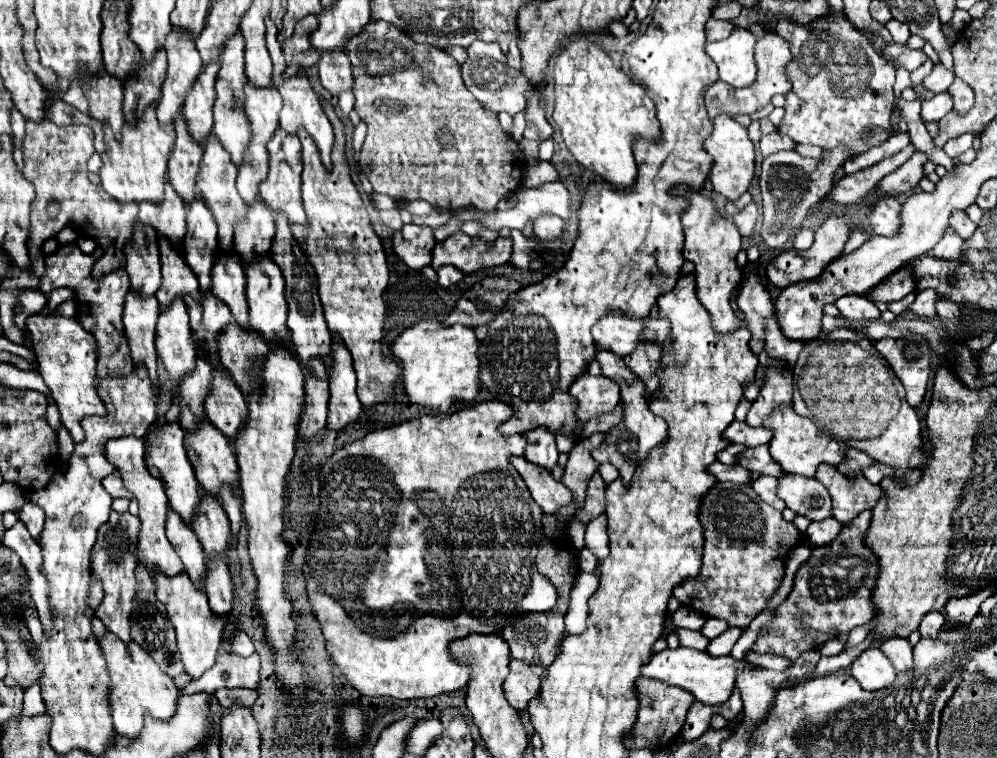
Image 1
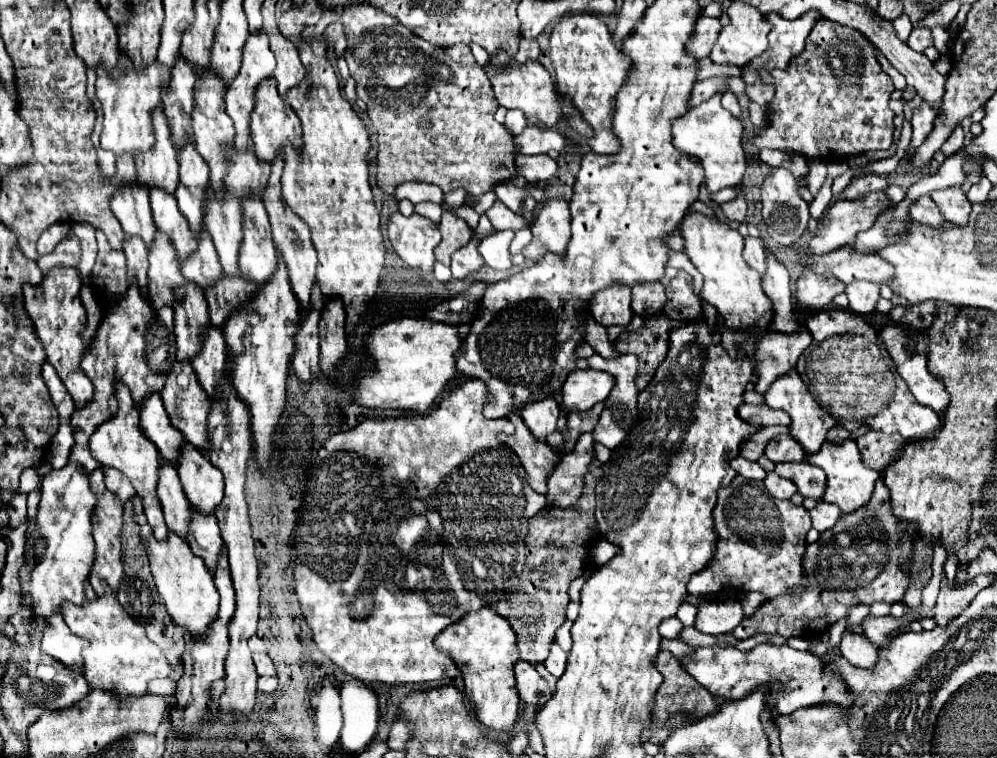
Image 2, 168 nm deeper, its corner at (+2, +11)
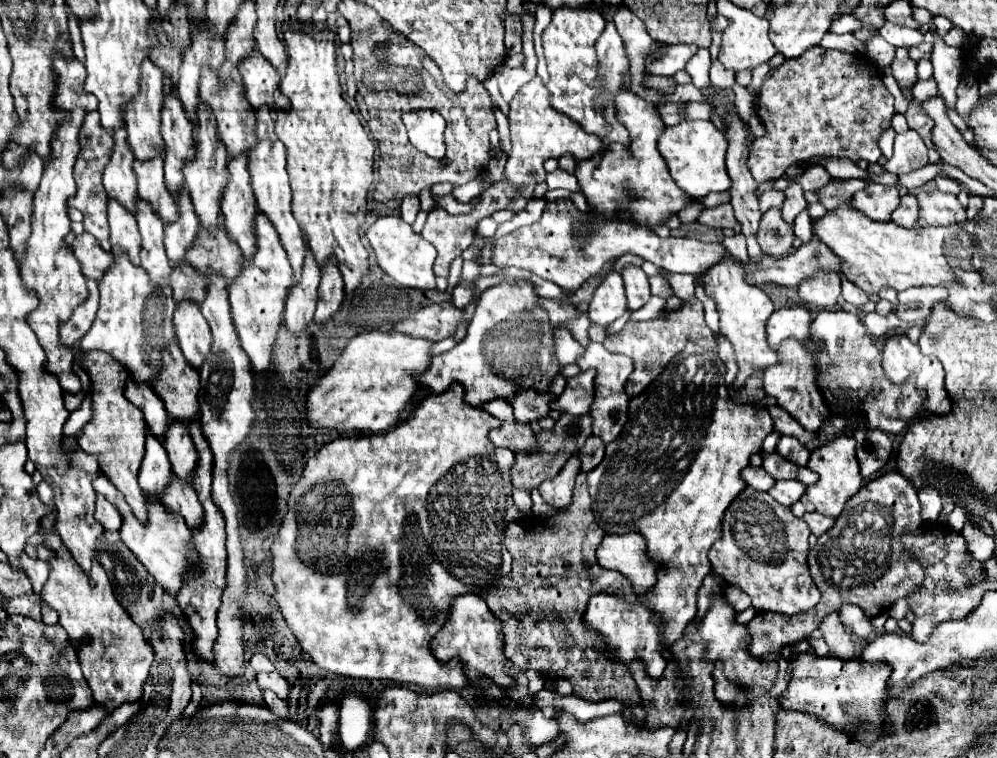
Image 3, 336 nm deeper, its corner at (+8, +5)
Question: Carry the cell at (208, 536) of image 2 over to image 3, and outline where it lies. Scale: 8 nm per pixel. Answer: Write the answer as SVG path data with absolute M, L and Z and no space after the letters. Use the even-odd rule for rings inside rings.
M173 477L171 483L165 487L165 491L161 493L159 499L169 509L181 513L191 529L195 529L201 523L201 519L203 519L203 507L201 507L201 503L197 499L195 489L189 487L189 483L181 483L181 479Z

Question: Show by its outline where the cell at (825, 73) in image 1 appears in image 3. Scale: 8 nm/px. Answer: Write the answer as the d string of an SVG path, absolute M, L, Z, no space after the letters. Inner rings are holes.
M811 47L797 59L787 59L781 67L770 71L757 93L757 115L767 127L767 137L755 139L747 167L751 175L763 183L767 179L783 177L785 169L795 163L807 163L813 155L819 157L849 157L851 161L877 163L881 149L877 147L879 135L889 127L893 117L893 95L881 81L881 75L871 63L859 55Z

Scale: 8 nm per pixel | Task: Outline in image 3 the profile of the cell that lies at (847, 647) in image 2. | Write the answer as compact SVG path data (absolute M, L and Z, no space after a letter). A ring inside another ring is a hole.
M837 613L827 615L821 621L819 631L823 633L823 639L829 645L831 655L835 655L839 659L853 659L855 657L855 645L851 641L851 635L845 633L845 627L839 621L839 615Z

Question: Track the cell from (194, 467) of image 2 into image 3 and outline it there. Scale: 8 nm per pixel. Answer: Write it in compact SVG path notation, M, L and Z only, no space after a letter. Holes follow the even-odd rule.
M171 419L169 427L163 435L163 445L165 445L169 461L173 465L173 473L191 483L199 457L197 457L197 451L195 451L195 445L193 445L193 439L191 439L187 427L181 427L181 423L173 423L173 419Z

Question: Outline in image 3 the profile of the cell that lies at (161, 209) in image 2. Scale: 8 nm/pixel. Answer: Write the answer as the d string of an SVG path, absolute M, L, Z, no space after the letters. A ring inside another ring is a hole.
M157 153L147 161L133 161L133 171L137 175L137 191L143 201L147 201L165 223L177 221L177 205L163 179L163 157Z

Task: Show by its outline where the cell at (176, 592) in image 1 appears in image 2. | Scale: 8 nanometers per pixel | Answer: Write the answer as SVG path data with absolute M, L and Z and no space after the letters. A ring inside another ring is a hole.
M135 501L135 513L137 513L135 521L139 521L139 525L141 525L141 541L145 545L147 557L149 557L151 573L155 577L157 591L165 601L167 613L171 615L173 623L179 629L189 631L191 637L205 637L207 629L211 629L211 623L217 617L217 607L219 607L219 593L215 589L213 575L203 565L203 559L193 555L189 545L175 533L169 531L169 537L165 541L157 541L153 537L151 527L147 525L147 519L143 515L141 501Z

